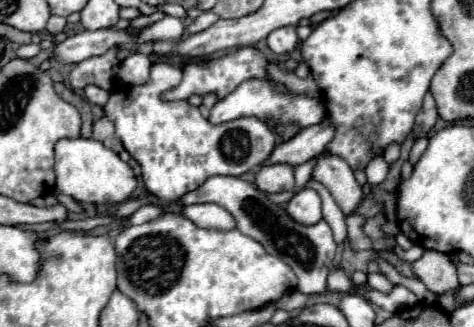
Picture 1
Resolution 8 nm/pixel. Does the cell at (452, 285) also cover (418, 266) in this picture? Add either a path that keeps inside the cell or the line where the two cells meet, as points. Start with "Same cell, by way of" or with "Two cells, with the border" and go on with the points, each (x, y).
Same cell, by way of (447, 272)

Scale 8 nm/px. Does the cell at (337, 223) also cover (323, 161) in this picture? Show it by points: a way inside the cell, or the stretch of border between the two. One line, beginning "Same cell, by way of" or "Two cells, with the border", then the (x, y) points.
Two cells, with the border (312, 178), (321, 182), (330, 191), (332, 198), (334, 198), (338, 208), (342, 210), (345, 217)

